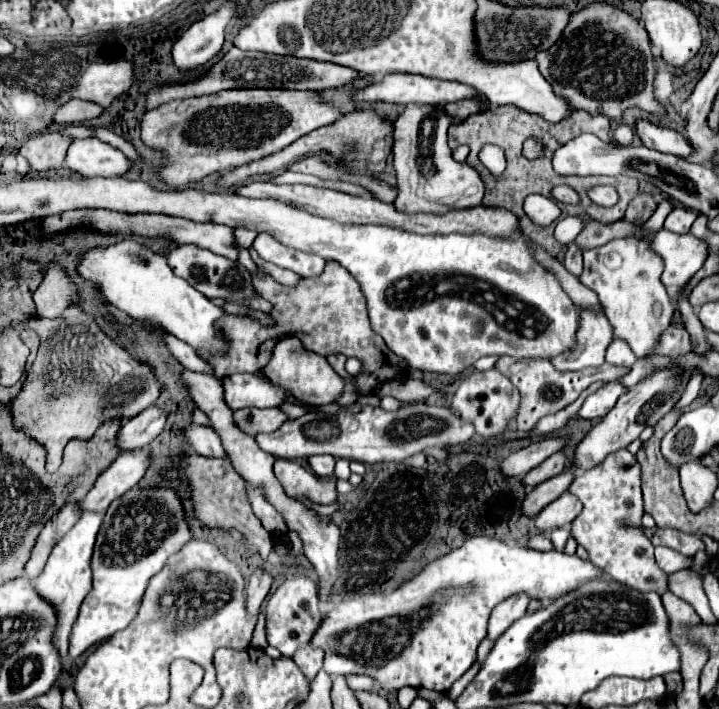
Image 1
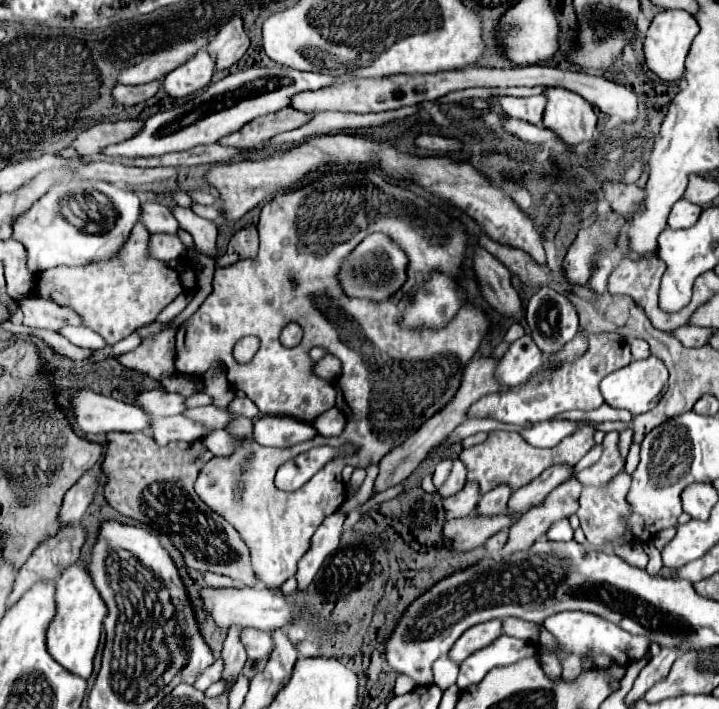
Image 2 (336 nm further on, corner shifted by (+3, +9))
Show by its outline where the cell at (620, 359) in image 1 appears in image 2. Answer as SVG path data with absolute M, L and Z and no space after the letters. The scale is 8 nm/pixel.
M630 339L629 345L633 360L646 359L650 355L650 347L642 339Z

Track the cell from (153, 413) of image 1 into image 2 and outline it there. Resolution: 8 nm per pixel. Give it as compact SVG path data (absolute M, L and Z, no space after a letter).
M86 471L74 487L64 495L64 505L60 509L60 521L62 523L76 523L88 509L88 505L94 499L94 493L98 489L98 477L92 471Z

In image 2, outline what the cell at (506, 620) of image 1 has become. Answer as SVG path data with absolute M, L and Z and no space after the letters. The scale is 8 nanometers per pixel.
M486 621L482 625L470 627L466 633L462 633L462 637L454 643L452 651L448 653L448 657L456 663L462 663L468 655L472 655L478 649L488 647L492 641L498 639L498 635L502 635L502 621Z

